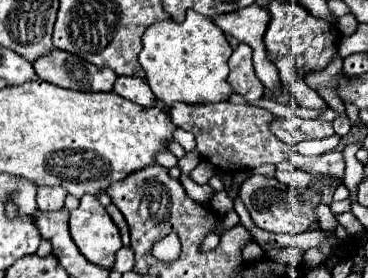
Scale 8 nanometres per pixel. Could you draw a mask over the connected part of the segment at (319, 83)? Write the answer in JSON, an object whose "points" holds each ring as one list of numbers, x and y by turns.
{"points":[[336,56,324,70,308,72,308,74,304,76,304,80,306,80,306,84,308,84,312,90,316,90,316,92,328,102,328,106,330,106,334,112,338,112,340,118,346,118,346,116,348,116,348,114,346,114,346,108,344,108,342,100,336,96,336,92,332,90,332,88,336,86,334,76,336,76,340,70,342,70,342,58]]}

